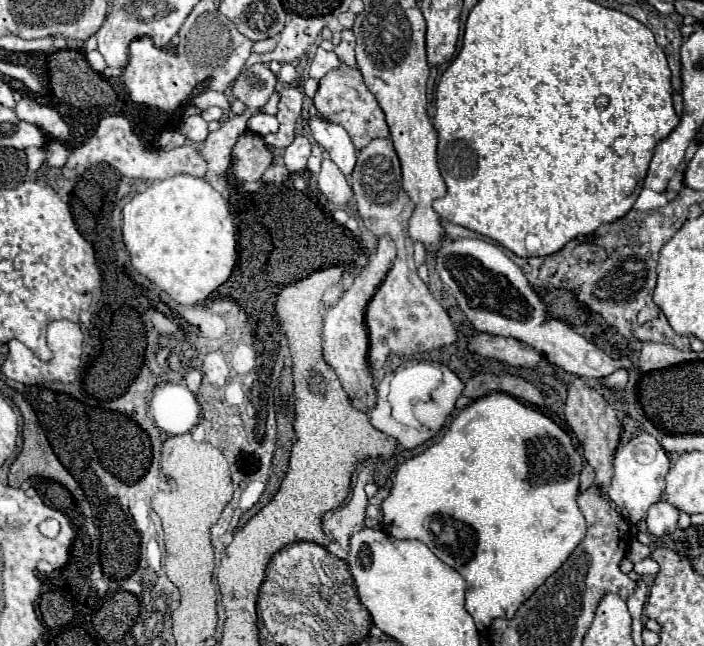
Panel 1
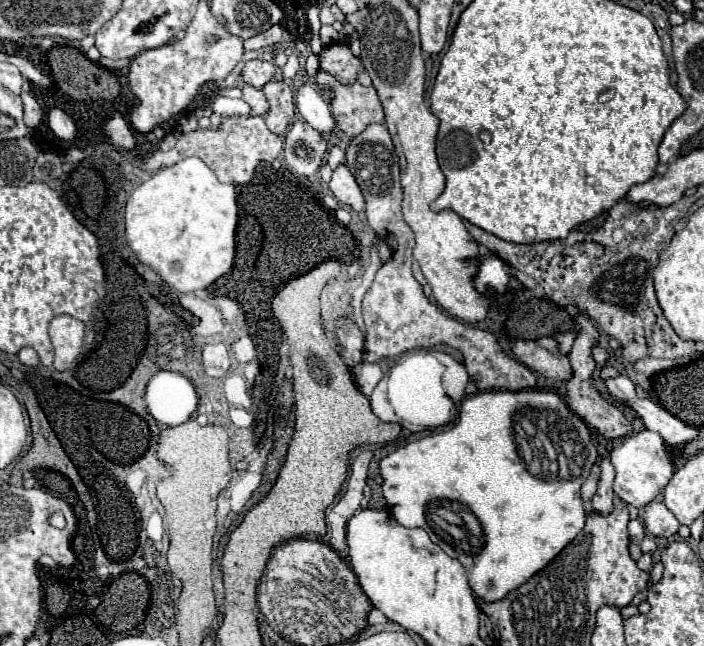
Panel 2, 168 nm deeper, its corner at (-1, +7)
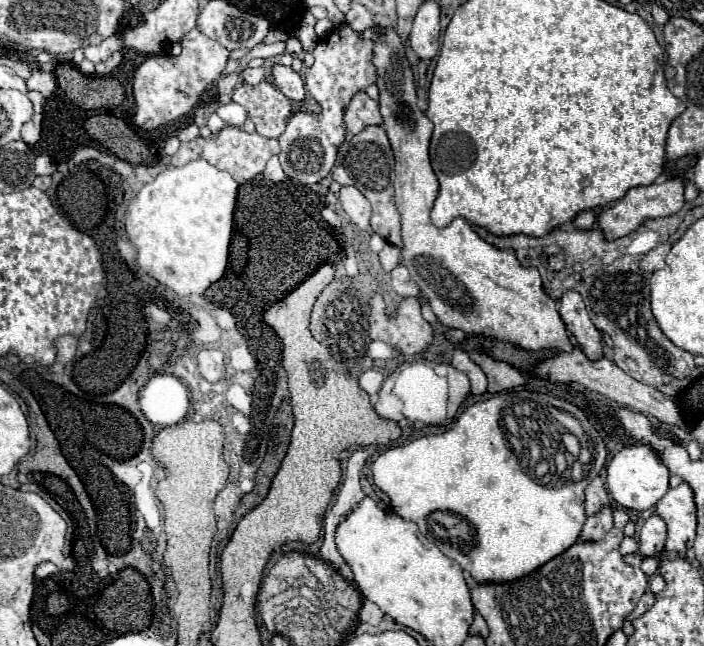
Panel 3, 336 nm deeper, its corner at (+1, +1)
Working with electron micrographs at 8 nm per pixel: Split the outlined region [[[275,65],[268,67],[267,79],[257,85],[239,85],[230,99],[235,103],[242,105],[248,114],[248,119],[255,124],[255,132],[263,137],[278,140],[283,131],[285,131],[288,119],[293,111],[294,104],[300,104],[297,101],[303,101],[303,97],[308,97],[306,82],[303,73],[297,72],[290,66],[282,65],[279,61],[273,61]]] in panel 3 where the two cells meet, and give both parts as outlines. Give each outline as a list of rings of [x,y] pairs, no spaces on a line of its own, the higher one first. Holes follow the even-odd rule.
[[[273,61],[275,65],[268,67],[267,77],[271,80],[281,93],[292,100],[294,104],[300,104],[297,101],[303,101],[303,97],[308,97],[306,82],[303,73],[297,72],[290,66],[282,65],[279,61]]]
[[[269,78],[257,85],[242,84],[230,99],[245,108],[258,135],[278,140],[287,127],[294,103]]]

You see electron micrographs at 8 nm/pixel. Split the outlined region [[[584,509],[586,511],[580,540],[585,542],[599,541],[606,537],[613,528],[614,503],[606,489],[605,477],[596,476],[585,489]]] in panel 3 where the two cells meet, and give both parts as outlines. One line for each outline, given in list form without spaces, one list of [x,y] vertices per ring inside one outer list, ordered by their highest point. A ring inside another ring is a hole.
[[[603,475],[596,476],[585,489],[584,509],[586,516],[595,515],[603,509],[603,507],[613,506],[613,500],[610,498],[606,489],[605,477]]]
[[[603,507],[599,513],[586,516],[585,525],[583,525],[580,540],[585,542],[599,541],[606,537],[608,531],[613,528],[614,507]]]

